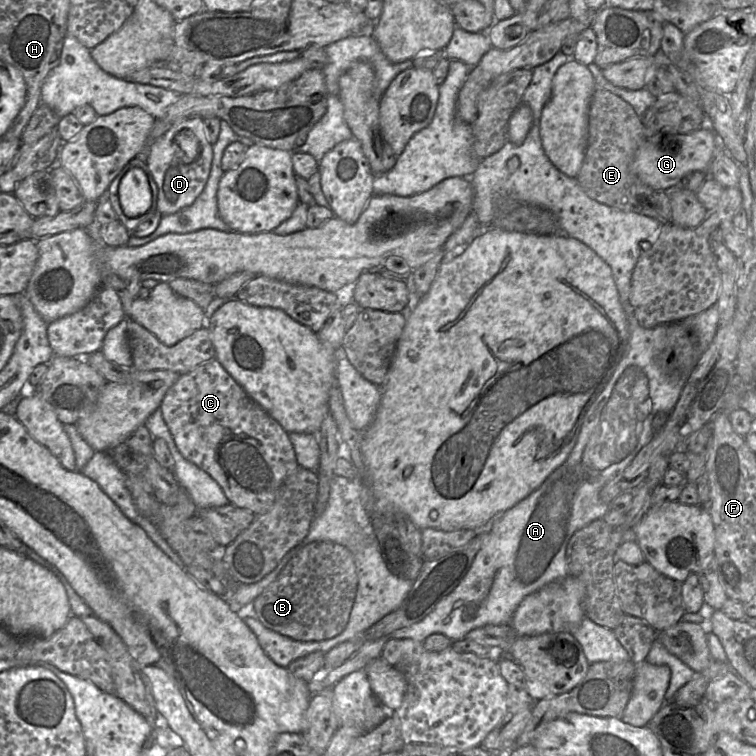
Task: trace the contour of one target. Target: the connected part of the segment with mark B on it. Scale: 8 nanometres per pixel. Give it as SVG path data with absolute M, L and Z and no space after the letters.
M314 541L303 547L282 569L279 576L254 601L255 618L281 635L297 641L333 638L345 628L357 590L357 573L352 553L340 544Z

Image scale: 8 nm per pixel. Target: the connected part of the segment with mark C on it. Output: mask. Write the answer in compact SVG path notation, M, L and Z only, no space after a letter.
M214 358L190 372L181 374L178 380L167 390L162 402L161 411L164 420L173 436L175 444L181 454L190 462L208 473L221 487L229 503L251 511L255 516L267 512L273 506L279 488L283 482L292 475L299 467L294 447L290 441L289 433L272 418L246 391L236 382L236 380L225 370L221 363Z

